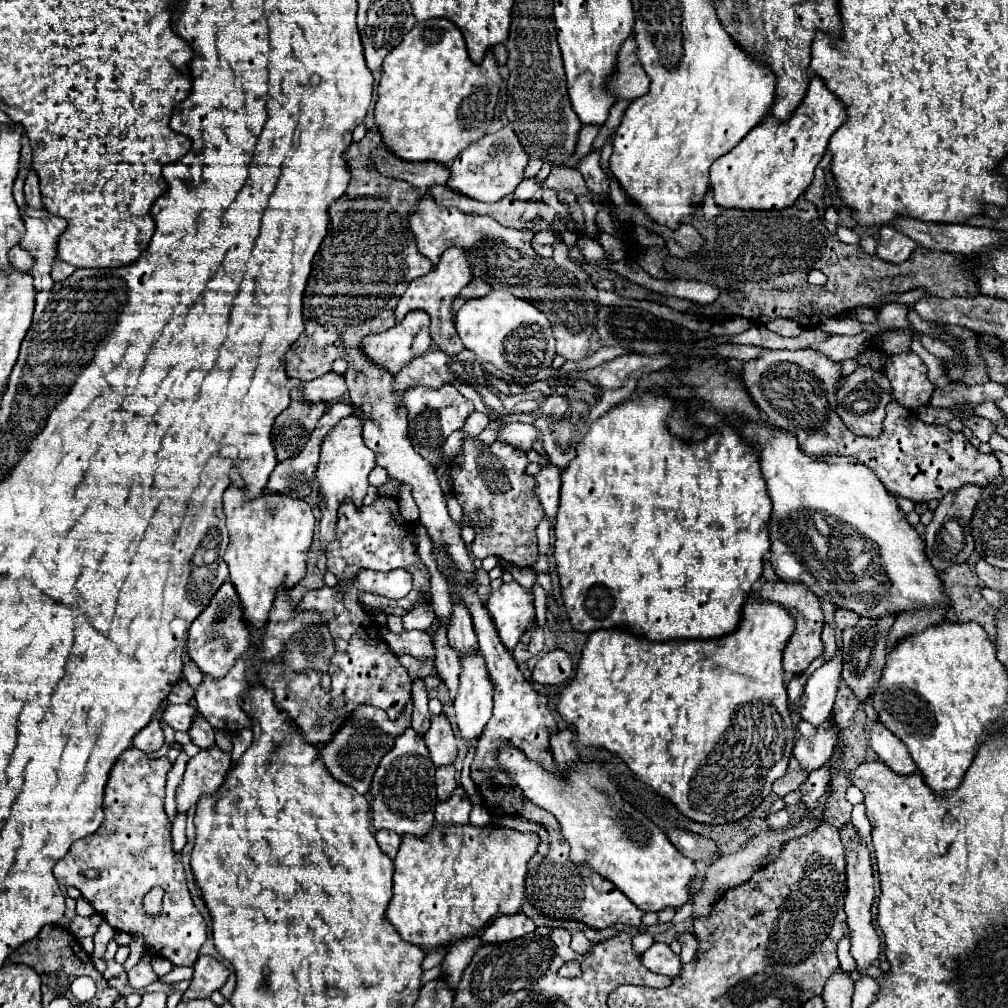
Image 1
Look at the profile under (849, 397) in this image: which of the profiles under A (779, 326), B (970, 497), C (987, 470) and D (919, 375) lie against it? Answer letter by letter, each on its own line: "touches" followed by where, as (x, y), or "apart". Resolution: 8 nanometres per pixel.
A: apart
B: apart
C: touches (844, 423)
D: touches (889, 382)

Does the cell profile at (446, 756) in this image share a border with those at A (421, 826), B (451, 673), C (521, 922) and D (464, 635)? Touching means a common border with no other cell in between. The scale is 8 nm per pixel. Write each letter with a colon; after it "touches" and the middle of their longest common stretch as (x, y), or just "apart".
A: touches (428, 753)
B: apart
C: apart
D: apart

